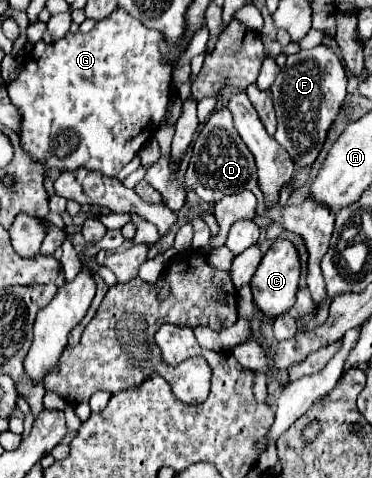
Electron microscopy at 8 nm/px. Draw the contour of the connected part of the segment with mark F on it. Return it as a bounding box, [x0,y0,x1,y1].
[271,45,347,167]

